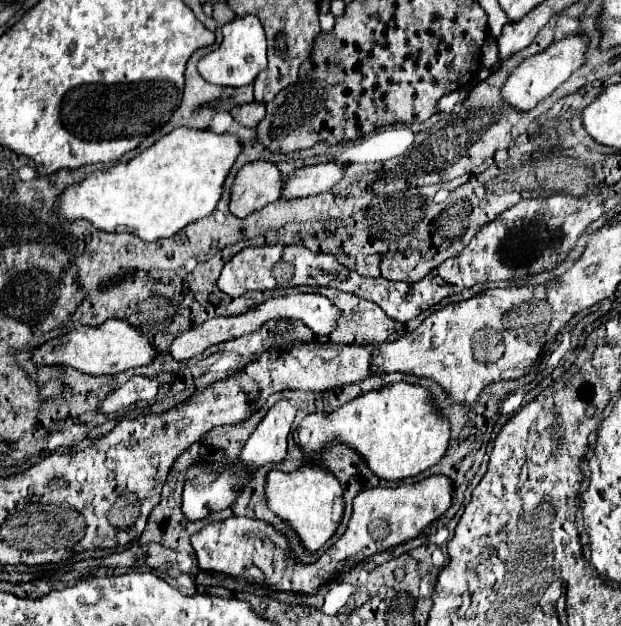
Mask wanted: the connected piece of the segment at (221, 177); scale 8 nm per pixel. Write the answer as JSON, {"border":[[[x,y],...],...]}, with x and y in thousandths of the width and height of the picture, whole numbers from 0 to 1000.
{"border":[[[285,203],[272,216],[259,219],[240,238],[227,241],[205,260],[188,260],[172,273],[153,273],[134,292],[111,299],[95,321],[98,347],[118,350],[140,350],[153,363],[195,372],[208,369],[224,375],[230,385],[253,385],[262,379],[279,379],[285,369],[301,363],[304,356],[333,347],[353,324],[359,308],[359,292],[385,251],[391,228],[382,216],[372,212],[343,212],[337,206],[308,206],[308,203]]]}

